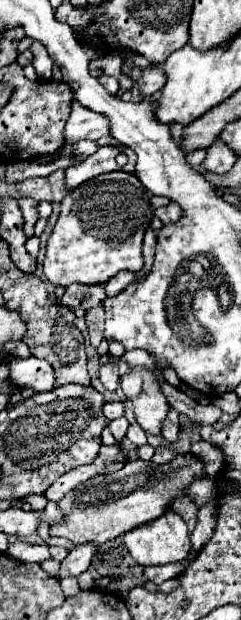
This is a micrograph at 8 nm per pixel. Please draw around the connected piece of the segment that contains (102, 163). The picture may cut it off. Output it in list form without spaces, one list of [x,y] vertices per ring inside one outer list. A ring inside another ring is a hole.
[[[102,146],[98,148],[92,156],[88,156],[86,160],[82,160],[80,164],[74,164],[70,168],[66,168],[64,180],[68,188],[76,188],[82,182],[96,178],[98,174],[106,174],[106,172],[114,172],[114,170],[124,170],[134,174],[134,166],[136,166],[136,156],[130,148],[120,148],[120,146]],[[118,152],[128,154],[128,164],[124,168],[120,168],[116,164],[116,156]]]

